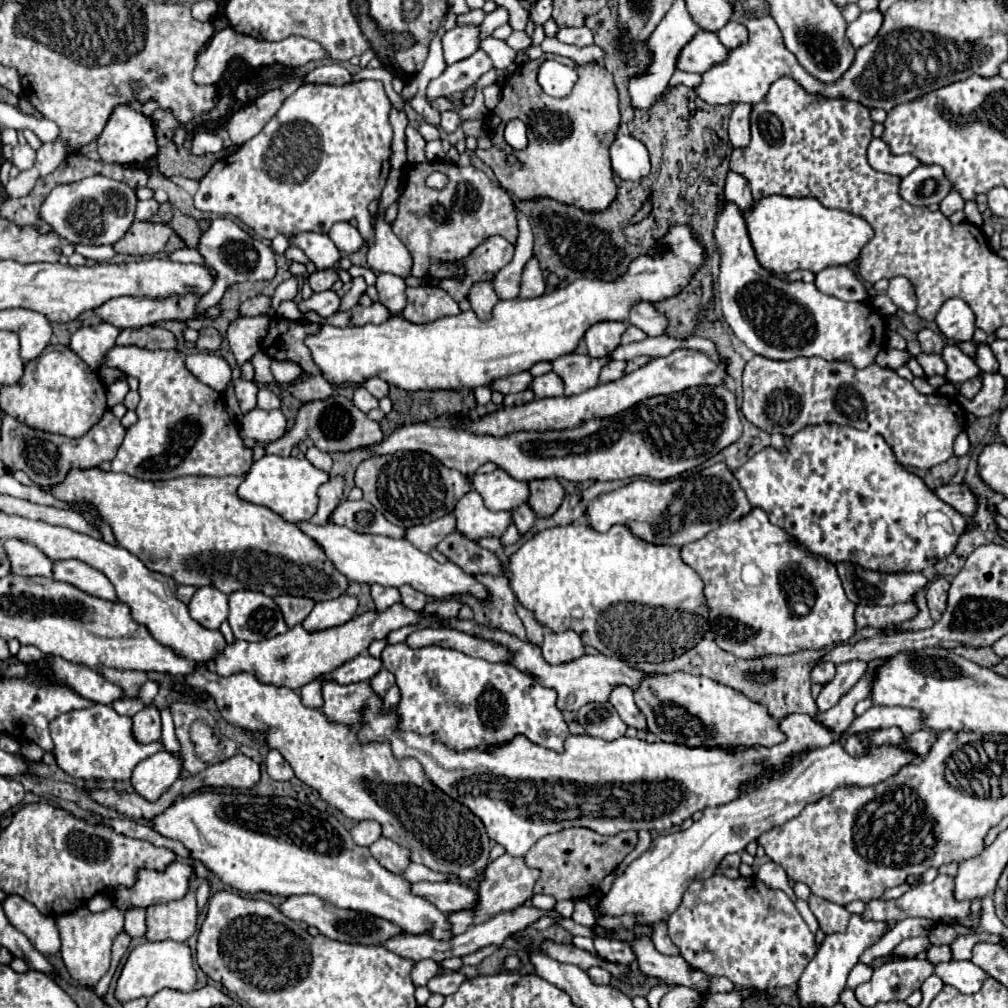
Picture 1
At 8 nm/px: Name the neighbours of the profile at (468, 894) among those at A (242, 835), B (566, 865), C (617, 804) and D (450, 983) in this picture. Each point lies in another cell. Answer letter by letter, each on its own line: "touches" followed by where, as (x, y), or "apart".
A: touches (429, 900)
B: apart
C: apart
D: apart

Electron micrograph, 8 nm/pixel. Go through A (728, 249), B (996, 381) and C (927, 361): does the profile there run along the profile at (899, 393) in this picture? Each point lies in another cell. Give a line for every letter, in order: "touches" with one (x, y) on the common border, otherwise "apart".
A: touches (818, 357)
B: touches (961, 407)
C: apart

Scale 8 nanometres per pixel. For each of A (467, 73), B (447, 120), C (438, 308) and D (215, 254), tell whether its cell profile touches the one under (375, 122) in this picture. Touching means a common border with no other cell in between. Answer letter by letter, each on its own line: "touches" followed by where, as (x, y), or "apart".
A: apart
B: apart
C: apart
D: touches (230, 217)

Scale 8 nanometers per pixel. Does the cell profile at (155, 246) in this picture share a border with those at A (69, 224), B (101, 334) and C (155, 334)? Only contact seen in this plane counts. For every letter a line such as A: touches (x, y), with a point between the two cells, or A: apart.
A: touches (125, 233)
B: apart
C: apart

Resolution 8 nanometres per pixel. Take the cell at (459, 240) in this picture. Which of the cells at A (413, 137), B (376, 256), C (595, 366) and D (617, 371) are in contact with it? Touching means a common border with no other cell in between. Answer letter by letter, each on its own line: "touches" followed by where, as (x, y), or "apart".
A: touches (417, 163)
B: touches (404, 247)
C: apart
D: apart

